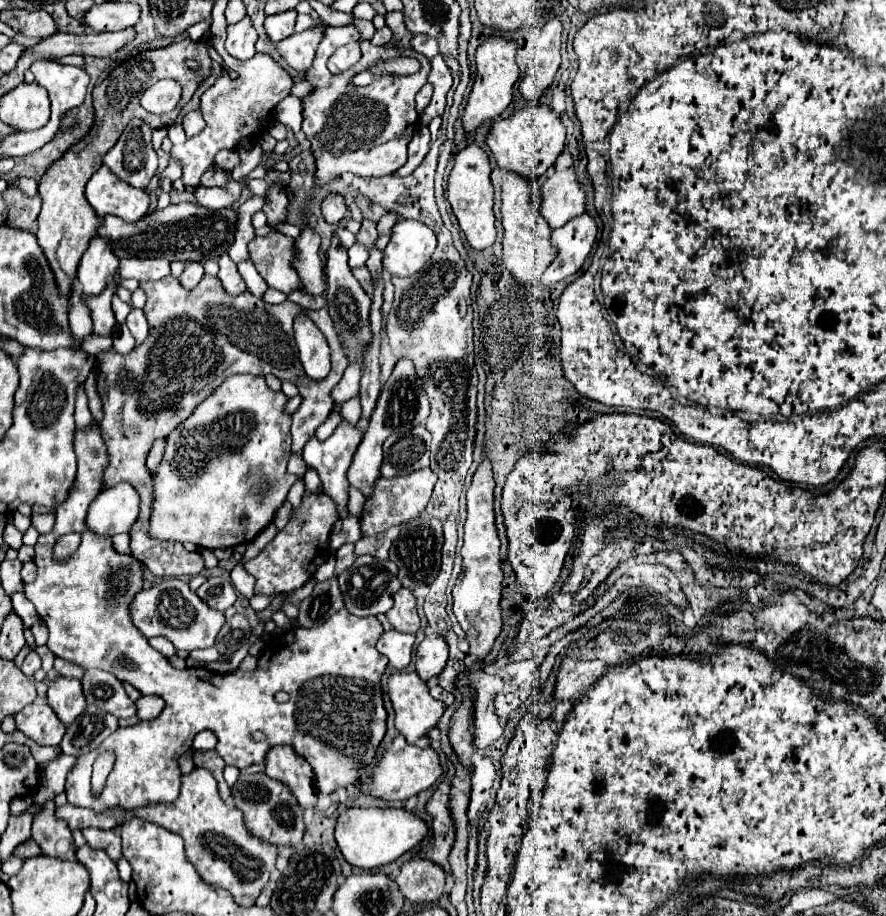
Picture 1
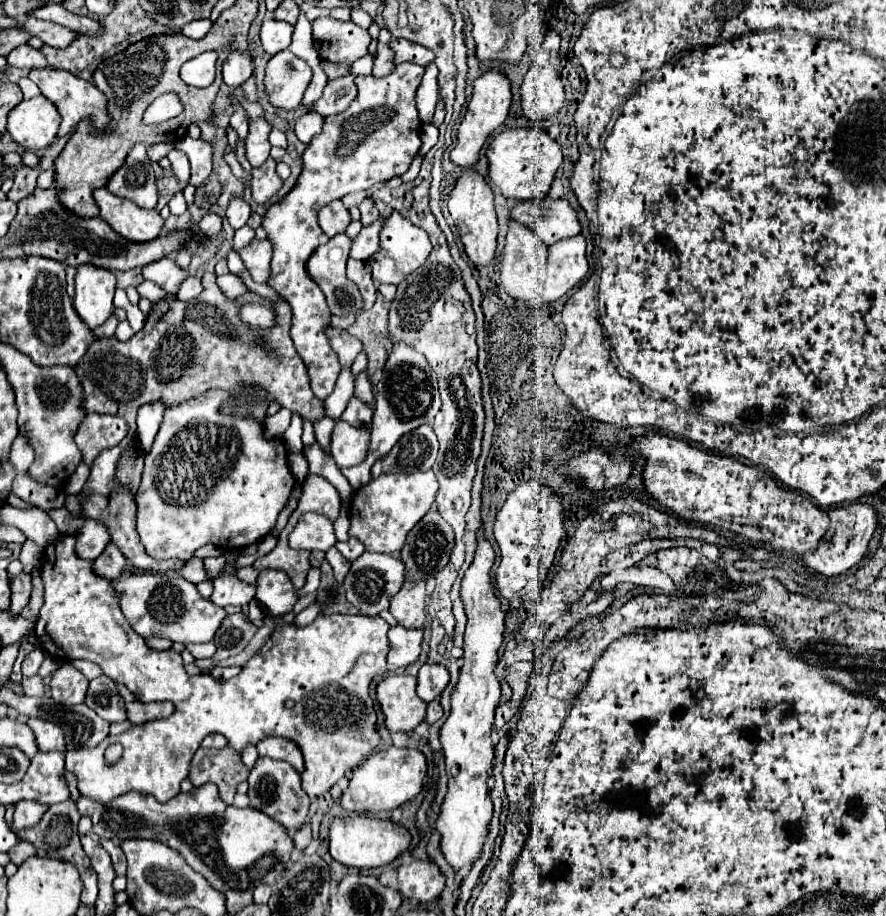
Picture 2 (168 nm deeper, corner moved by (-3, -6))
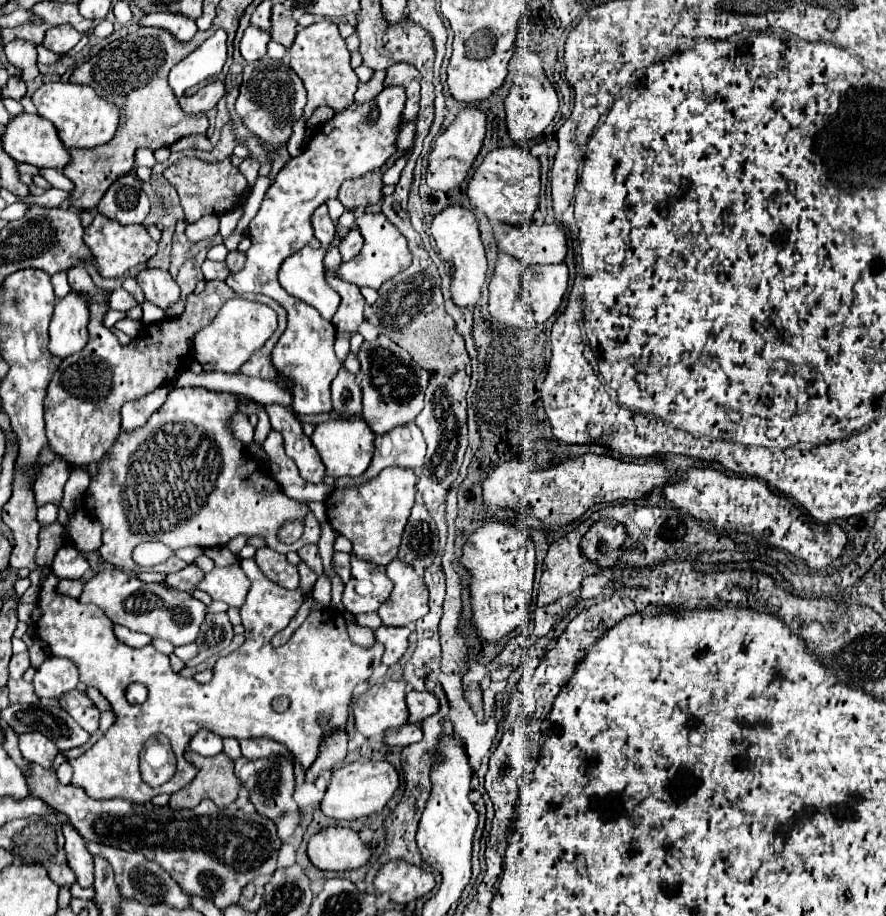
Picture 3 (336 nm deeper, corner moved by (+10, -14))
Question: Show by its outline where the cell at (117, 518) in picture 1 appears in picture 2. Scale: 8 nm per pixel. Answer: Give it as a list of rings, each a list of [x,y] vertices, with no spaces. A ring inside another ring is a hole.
[[[85,518],[83,528],[79,530],[79,536],[77,536],[75,550],[81,558],[95,560],[105,550],[107,542],[111,542],[107,524],[99,522],[99,520],[93,520],[93,518]]]

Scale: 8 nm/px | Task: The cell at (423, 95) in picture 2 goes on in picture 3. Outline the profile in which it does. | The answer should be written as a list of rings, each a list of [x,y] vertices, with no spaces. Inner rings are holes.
[[[406,122],[398,134],[398,154],[394,158],[390,158],[390,162],[386,162],[386,168],[390,168],[400,156],[404,156],[408,150],[412,150],[414,134],[416,134],[416,122]]]

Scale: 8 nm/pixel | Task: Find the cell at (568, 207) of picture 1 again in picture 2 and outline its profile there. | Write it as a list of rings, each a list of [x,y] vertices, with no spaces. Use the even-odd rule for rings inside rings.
[[[545,196],[539,202],[539,210],[531,212],[534,200],[519,201],[511,208],[511,218],[529,226],[539,240],[547,246],[555,244],[557,240],[577,236],[581,232],[581,224],[577,220],[577,212],[565,198],[549,198]]]

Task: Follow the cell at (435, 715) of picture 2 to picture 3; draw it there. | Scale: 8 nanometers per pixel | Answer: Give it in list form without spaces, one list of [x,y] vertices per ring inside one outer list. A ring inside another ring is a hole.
[[[404,724],[394,730],[386,730],[384,744],[386,746],[410,746],[422,740],[422,730],[418,724]]]

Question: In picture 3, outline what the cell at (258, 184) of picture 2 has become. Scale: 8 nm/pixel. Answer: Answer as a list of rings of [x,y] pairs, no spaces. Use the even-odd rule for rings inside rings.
[[[244,158],[242,164],[238,166],[238,170],[246,176],[250,188],[254,186],[254,182],[256,182],[256,178],[258,178],[258,168],[260,168],[260,164],[258,164],[258,160],[254,160],[254,158]]]

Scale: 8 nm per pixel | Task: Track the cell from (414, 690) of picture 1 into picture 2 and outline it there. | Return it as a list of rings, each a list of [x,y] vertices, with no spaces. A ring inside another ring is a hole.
[[[387,676],[377,684],[377,700],[391,732],[413,732],[427,714],[427,704],[415,694],[415,676]]]

